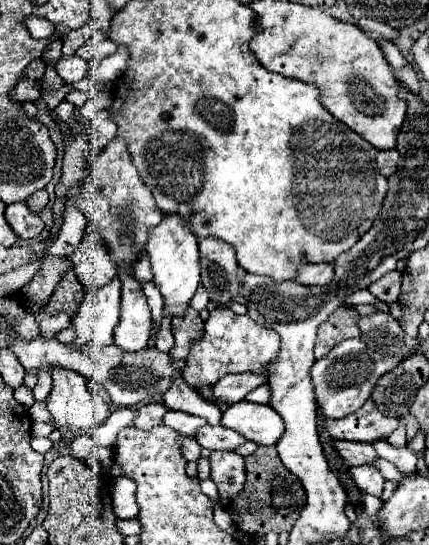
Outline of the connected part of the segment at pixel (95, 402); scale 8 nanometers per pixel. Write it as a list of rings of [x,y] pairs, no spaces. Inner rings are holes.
[[[53,366],[51,370],[51,378],[53,378],[53,388],[49,392],[49,396],[45,398],[45,406],[53,418],[55,428],[81,428],[81,430],[89,430],[89,428],[97,428],[99,424],[103,424],[109,416],[109,406],[95,394],[91,394],[85,386],[85,378],[73,370],[67,368],[59,368]]]

